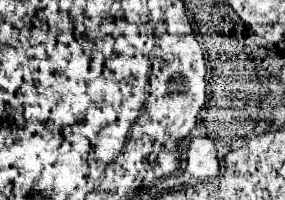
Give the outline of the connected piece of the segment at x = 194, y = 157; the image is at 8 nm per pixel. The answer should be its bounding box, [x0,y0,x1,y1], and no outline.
[185,137,219,181]

